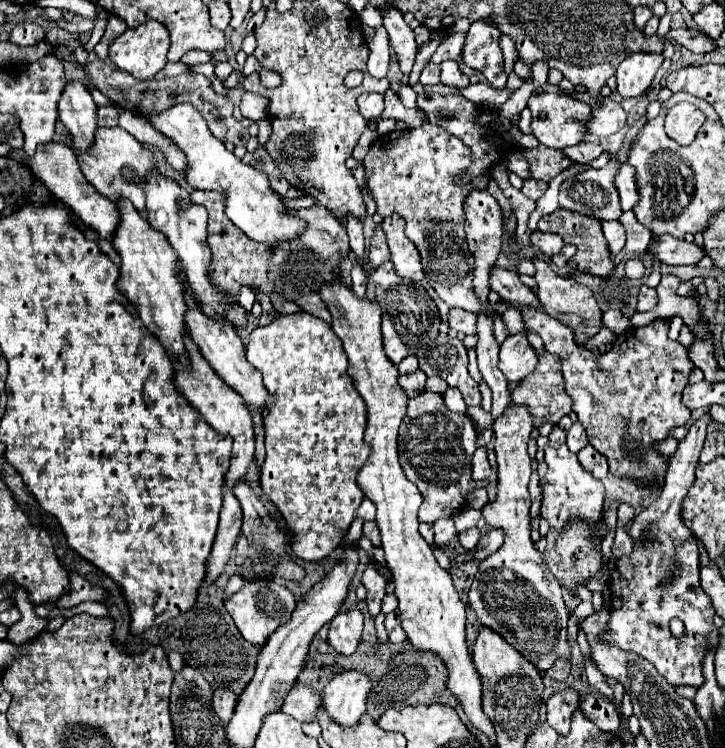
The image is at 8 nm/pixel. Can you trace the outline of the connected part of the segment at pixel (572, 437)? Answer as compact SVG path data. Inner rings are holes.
M575 421L575 423L571 425L571 429L567 431L567 445L569 445L571 453L579 453L587 443L589 443L589 441L587 441L587 437L585 437L583 425Z

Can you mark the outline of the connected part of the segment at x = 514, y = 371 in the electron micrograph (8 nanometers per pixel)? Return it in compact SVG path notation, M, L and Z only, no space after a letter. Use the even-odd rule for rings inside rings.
M521 331L513 337L507 337L499 353L499 369L509 383L525 379L537 367L539 355L527 341L527 333Z

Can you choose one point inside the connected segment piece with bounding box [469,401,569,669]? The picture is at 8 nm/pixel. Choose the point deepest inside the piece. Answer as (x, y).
(514, 593)

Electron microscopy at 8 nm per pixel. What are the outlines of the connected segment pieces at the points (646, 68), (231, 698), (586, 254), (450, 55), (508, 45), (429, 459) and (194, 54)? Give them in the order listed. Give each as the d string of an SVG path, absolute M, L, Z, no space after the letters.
M635 53L629 55L625 61L621 61L621 65L617 67L617 93L621 97L639 97L643 95L657 69L663 63L663 55L661 53Z
M217 687L213 691L213 709L219 715L223 725L229 723L229 717L235 709L235 703L237 703L237 695L233 691L229 691L227 687Z
M557 209L553 211L551 215L545 215L541 217L539 221L539 229L541 231L555 231L563 237L565 243L573 243L577 247L577 253L575 257L569 261L569 267L575 269L575 271L585 271L585 273L591 273L591 275L599 275L599 277L607 277L613 273L615 269L615 263L611 259L611 253L607 249L607 241L603 237L603 231L601 231L601 223L599 221L593 221L593 217L581 217L579 213L569 213L565 209Z
M451 33L451 35L447 35L443 39L443 43L437 47L437 51L431 57L431 61L433 63L441 63L445 59L457 59L459 53L463 51L463 43L465 43L463 39L465 39L465 35L467 33Z
M503 35L501 41L499 41L501 49L503 49L503 55L505 55L505 69L513 69L513 63L517 59L517 49L515 49L515 43L511 41L509 35Z
M423 391L417 397L409 399L407 415L403 417L401 433L399 433L399 459L401 459L401 467L403 467L405 475L409 477L409 481L413 481L425 497L425 501L419 509L419 521L433 525L441 517L459 515L467 507L467 495L473 489L487 487L487 481L475 481L471 477L471 457L473 457L475 449L477 449L477 429L475 429L471 417L449 411L441 393Z
M189 51L185 53L185 57L181 59L185 65L201 65L201 63L211 63L211 55L205 51Z

